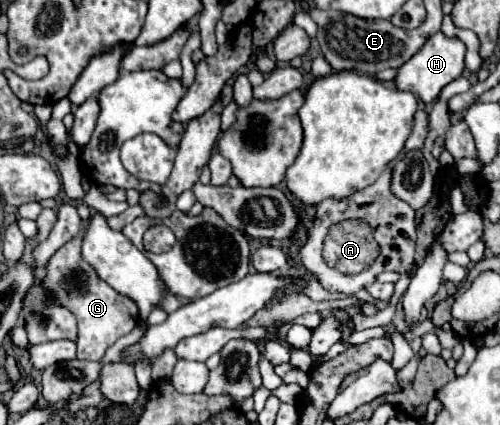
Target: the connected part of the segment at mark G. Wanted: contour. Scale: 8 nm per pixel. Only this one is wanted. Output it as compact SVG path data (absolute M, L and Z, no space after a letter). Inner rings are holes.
M75 236L65 246L61 246L47 264L45 286L57 294L59 302L65 304L79 322L77 338L77 358L79 360L99 360L109 346L113 346L123 334L131 332L137 324L139 310L137 304L115 292L107 282L103 282L95 270L81 258L81 238Z

